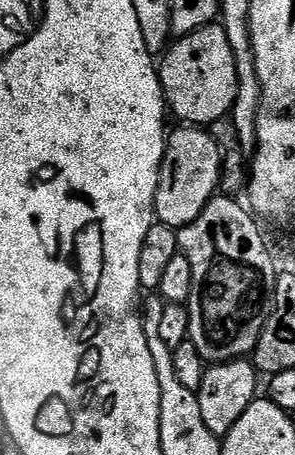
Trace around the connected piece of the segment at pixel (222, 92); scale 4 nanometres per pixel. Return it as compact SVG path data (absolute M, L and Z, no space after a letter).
M219 23L179 37L163 53L162 59L158 64L160 85L164 91L164 103L171 115L173 112L180 122L188 126L212 126L208 124L223 116L225 119L231 113L238 94L238 70L234 50L230 50L230 41Z

